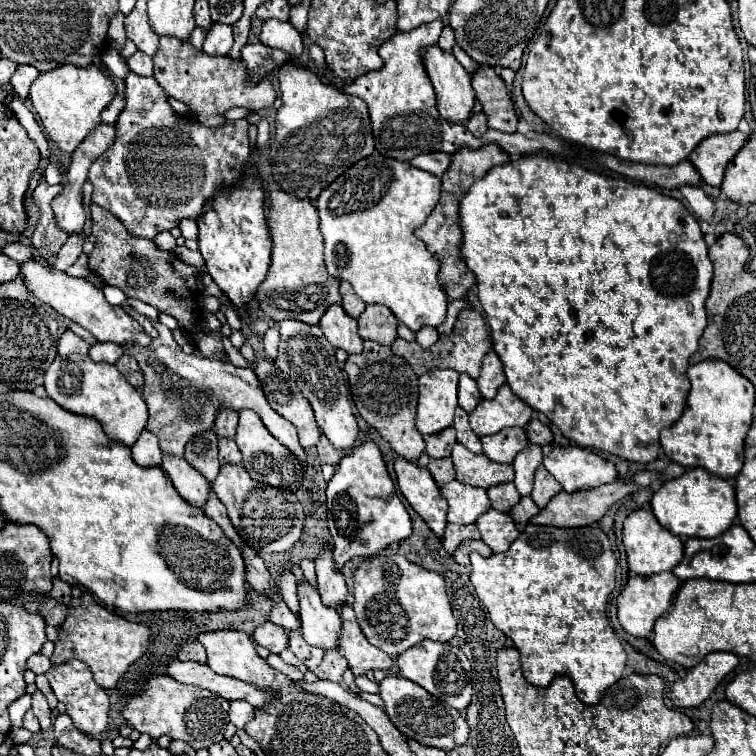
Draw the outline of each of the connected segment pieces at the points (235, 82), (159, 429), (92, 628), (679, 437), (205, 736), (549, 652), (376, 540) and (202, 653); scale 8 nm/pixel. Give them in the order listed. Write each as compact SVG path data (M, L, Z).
M160 38L160 48L154 56L154 78L168 96L194 108L198 112L198 120L206 126L224 124L226 120L222 114L234 106L258 112L270 108L276 100L276 92L268 78L254 86L248 84L248 72L242 60L230 60L228 56L206 56L206 52L194 50L188 40Z
M159 322L154 324L159 333L156 338L156 350L152 346L138 346L138 344L124 344L126 354L130 354L142 374L144 374L144 400L148 404L148 424L146 430L150 430L160 440L162 454L174 454L182 456L186 442L204 430L210 430L214 426L216 414L224 408L232 408L236 412L248 408L254 410L262 424L268 428L268 432L280 442L286 444L286 448L300 460L302 466L306 466L306 452L298 442L296 428L280 418L268 404L262 386L250 366L236 368L230 362L218 362L218 360L206 360L198 354L184 354L182 348L174 342L172 332Z
M84 592L80 598L72 598L68 604L68 616L58 626L58 640L54 642L54 654L50 656L52 664L64 664L72 658L82 660L92 670L94 682L108 690L114 688L120 680L120 676L128 670L132 662L136 662L146 646L148 646L150 630L142 624L128 622L112 612L108 612L104 606L100 606L90 592Z
M702 360L698 364L692 364L688 366L686 374L692 384L688 400L686 400L686 408L672 426L660 432L660 444L666 456L682 466L688 466L688 468L702 466L716 476L734 478L744 464L744 438L754 418L754 412L752 412L754 410L754 384L750 384L750 380L746 380L742 374L730 368L730 364L720 362L720 360Z
M154 676L146 680L140 692L132 692L126 698L122 716L138 732L152 736L152 740L158 740L160 736L166 734L174 740L190 744L194 750L200 750L210 748L212 744L224 738L224 728L228 724L226 720L228 706L230 706L228 700L222 700L220 696L214 696L204 688L174 682L170 676Z
M528 524L526 530L512 542L508 552L482 558L478 552L470 554L470 582L478 598L484 602L494 626L512 638L522 654L520 664L524 678L546 688L556 676L568 676L574 684L576 696L594 706L602 700L604 692L616 684L626 668L626 652L608 624L606 602L614 590L616 558L612 554L608 536L598 526L586 528L544 528Z
M362 442L350 454L342 456L332 480L328 482L326 496L336 570L342 570L342 566L352 558L376 556L386 546L408 538L412 532L410 516L400 498L394 500L394 482L374 442Z
M188 640L180 650L178 650L178 658L180 660L196 660L206 664L207 654L204 646L198 640Z

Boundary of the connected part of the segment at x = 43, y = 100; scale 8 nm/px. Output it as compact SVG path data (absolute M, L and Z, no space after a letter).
M94 64L86 68L78 66L60 66L50 72L40 74L30 88L30 102L46 128L50 140L64 152L74 152L78 144L94 130L102 120L100 112L116 96L116 84Z

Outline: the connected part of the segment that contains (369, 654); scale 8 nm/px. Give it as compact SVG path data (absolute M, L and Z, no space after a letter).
M342 606L340 608L340 618L342 618L342 636L340 636L340 654L348 660L348 666L354 676L364 676L370 670L386 670L390 672L394 666L394 660L374 648L366 636L362 634L352 606Z

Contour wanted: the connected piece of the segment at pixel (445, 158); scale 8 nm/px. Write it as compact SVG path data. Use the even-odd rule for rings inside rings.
M446 152L422 154L422 156L416 156L414 160L410 160L412 166L416 166L416 168L420 168L420 170L426 170L426 172L438 176L438 178L448 170L450 162L452 162L452 156L446 154Z

